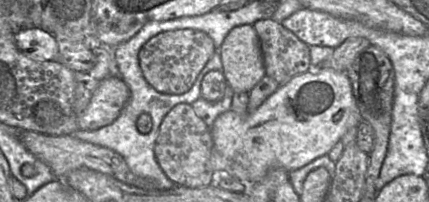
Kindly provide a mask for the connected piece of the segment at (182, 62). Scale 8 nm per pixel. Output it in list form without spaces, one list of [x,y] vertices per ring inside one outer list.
[[[180,29],[152,37],[140,49],[138,59],[144,78],[155,90],[165,94],[183,94],[190,90],[217,50],[213,40],[205,32]]]

